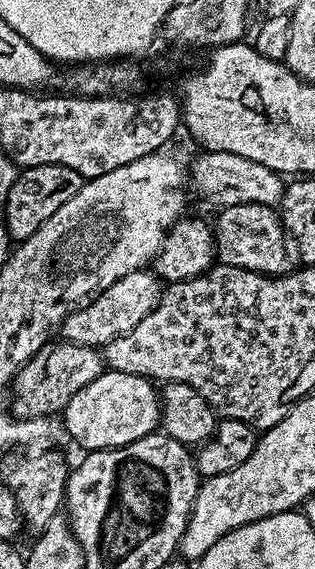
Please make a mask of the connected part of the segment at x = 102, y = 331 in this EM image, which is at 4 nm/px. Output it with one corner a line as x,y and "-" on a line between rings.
151,269
130,272
130,276
110,284
110,288
96,295
91,302
85,302
70,316
66,316
62,327
63,341
79,346
102,348
110,340
130,332
130,328
134,328
138,320
142,320
142,316
146,316
155,308
161,293
161,279
157,278

